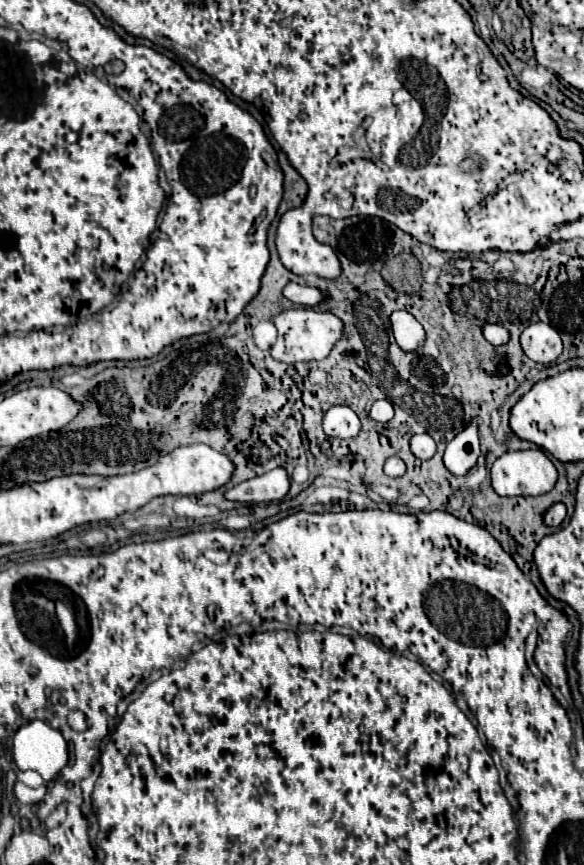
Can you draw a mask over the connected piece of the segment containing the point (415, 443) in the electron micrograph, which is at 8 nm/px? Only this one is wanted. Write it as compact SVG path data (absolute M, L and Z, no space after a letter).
M416 434L410 440L410 448L416 458L428 460L437 451L437 445L434 440L427 434Z

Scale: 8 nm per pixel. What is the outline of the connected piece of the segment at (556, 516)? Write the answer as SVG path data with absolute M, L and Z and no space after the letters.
M558 502L553 504L549 510L547 510L547 514L545 514L545 524L549 524L549 526L559 526L561 522L563 522L563 518L566 517L566 506L562 502Z

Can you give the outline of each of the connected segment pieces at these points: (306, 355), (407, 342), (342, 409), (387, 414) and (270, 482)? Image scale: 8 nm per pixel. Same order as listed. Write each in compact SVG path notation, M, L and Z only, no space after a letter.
M293 308L293 310L285 310L281 314L275 316L273 320L279 336L275 340L275 344L271 346L271 356L275 360L287 362L287 364L295 364L295 362L303 362L303 360L323 360L333 344L343 336L343 322L341 318L337 318L333 312L321 312L321 310L313 310L313 308Z
M395 310L391 314L391 328L393 328L395 340L403 352L415 352L425 340L423 326L419 322L415 322L413 314L409 314L407 310Z
M333 406L323 418L323 430L337 438L355 438L361 432L361 420L349 406Z
M375 400L369 416L377 422L389 422L393 418L393 404L389 400Z
M273 468L271 472L257 476L253 480L247 480L225 494L249 494L249 502L277 502L283 500L285 494L289 492L291 480L285 468Z

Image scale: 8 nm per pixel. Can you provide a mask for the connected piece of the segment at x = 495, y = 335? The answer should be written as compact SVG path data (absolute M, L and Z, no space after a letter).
M485 324L483 326L483 336L493 344L493 346L501 346L509 342L509 332L499 326L499 324Z

